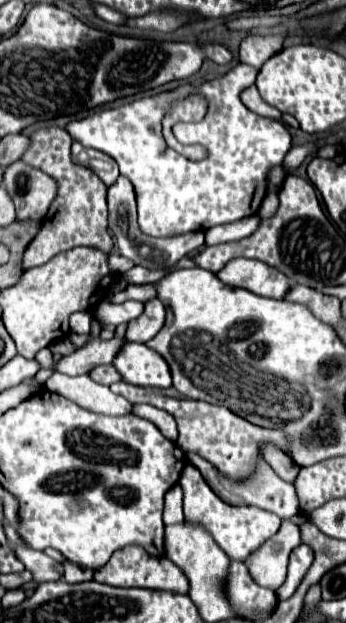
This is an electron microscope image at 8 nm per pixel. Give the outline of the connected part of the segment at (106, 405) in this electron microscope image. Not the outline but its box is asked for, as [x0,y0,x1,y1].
[59,374,131,416]

